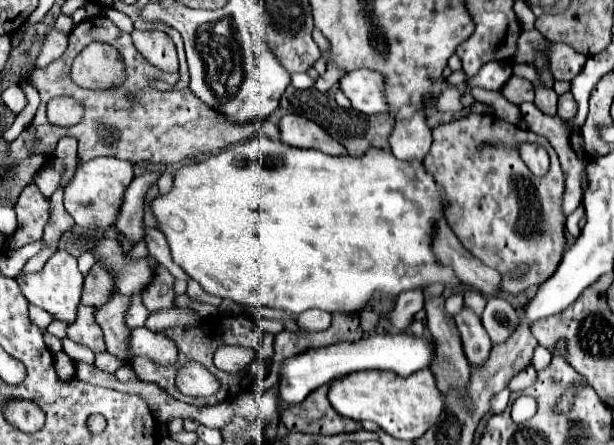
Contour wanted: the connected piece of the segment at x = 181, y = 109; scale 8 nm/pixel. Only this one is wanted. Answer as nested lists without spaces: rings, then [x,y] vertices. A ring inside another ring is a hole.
[[[96,16],[80,22],[72,34],[68,50],[58,58],[56,62],[48,64],[44,70],[30,70],[30,84],[40,94],[40,106],[30,122],[36,130],[34,148],[32,154],[46,154],[52,156],[56,150],[56,142],[62,136],[76,136],[80,142],[78,148],[78,166],[98,158],[98,156],[116,156],[120,160],[128,162],[168,162],[178,164],[184,158],[192,158],[198,154],[216,154],[232,144],[238,144],[260,130],[260,122],[248,122],[248,124],[228,124],[226,118],[212,108],[208,108],[204,102],[200,102],[190,90],[156,90],[150,86],[150,80],[162,80],[162,82],[176,82],[176,74],[166,74],[154,66],[150,66],[142,54],[134,48],[130,34],[120,32],[106,16]],[[90,42],[112,42],[112,46],[120,52],[124,64],[126,64],[126,80],[118,88],[110,90],[86,90],[76,86],[70,80],[70,66],[78,52],[82,52]],[[54,96],[72,96],[78,100],[84,108],[84,116],[76,126],[60,128],[48,122],[46,118],[46,102]]]

